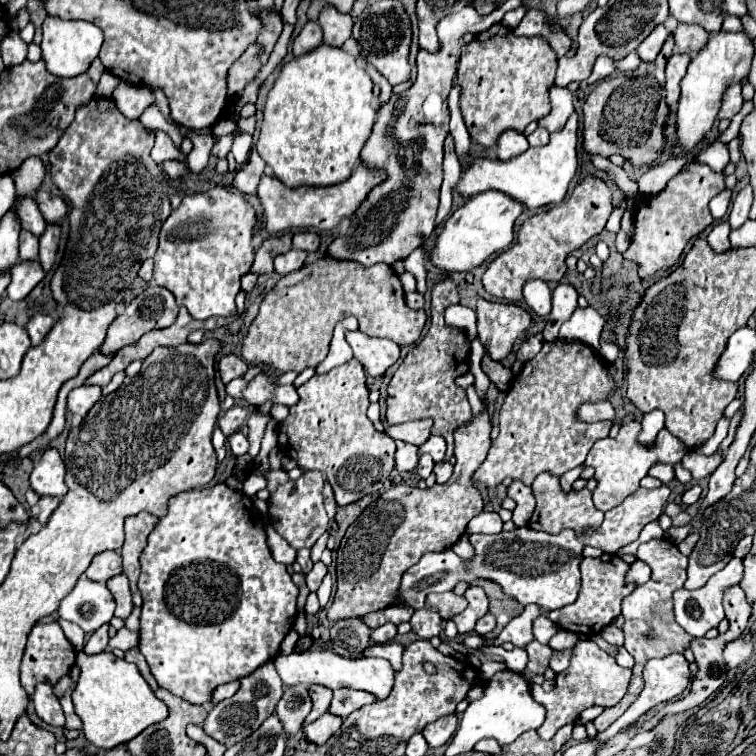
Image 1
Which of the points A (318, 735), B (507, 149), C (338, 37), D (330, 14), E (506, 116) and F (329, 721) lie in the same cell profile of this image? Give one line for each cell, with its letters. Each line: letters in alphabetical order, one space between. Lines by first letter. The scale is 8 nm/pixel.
A F
B
C D
E

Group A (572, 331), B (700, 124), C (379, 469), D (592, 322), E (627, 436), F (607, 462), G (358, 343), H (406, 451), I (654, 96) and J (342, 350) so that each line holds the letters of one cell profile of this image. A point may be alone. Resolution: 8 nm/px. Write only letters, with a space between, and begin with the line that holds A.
A D
B
C
E F
G
H
I
J

